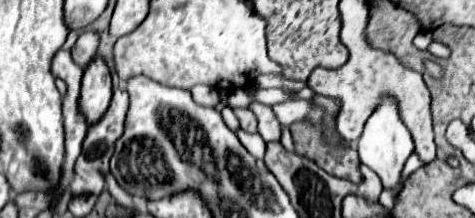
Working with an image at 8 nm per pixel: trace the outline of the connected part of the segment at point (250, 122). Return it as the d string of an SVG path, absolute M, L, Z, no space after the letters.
M237 108L235 114L237 114L237 118L239 118L239 122L241 122L241 128L243 128L245 132L249 132L249 134L255 134L255 132L257 132L257 116L255 116L251 110L247 110L247 108Z

